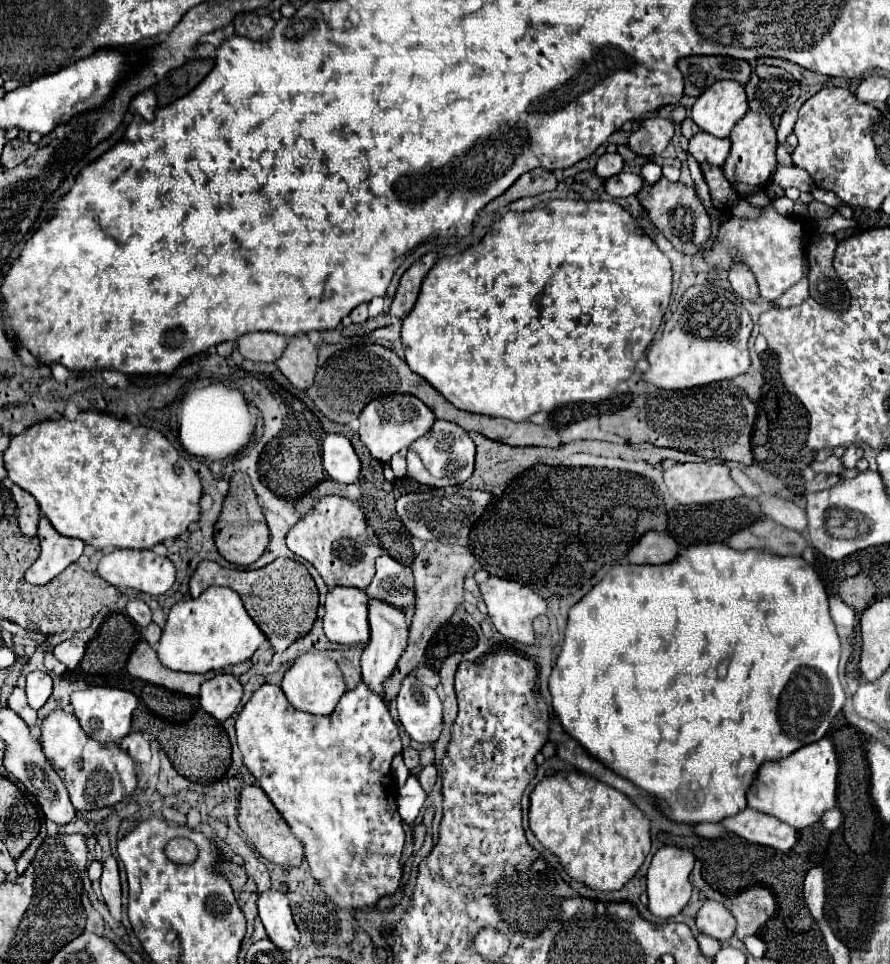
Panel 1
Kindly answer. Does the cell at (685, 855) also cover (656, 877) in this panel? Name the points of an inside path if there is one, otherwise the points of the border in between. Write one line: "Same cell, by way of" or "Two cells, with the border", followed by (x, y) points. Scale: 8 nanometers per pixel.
Same cell, by way of (669, 863)

